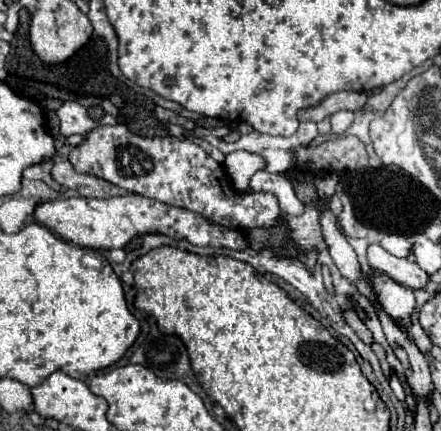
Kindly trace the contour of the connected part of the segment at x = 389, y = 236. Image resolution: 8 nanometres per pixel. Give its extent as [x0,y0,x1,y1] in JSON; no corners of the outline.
[379,233,413,257]

